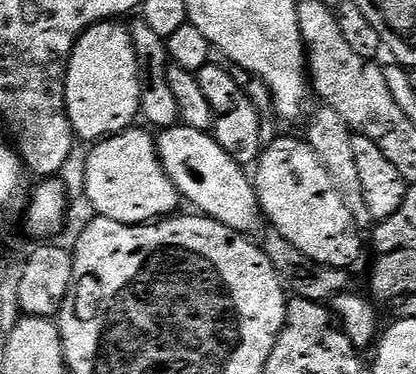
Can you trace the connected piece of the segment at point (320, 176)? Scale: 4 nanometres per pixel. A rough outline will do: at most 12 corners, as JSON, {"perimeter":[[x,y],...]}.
{"perimeter":[[309,142],[255,164],[262,216],[299,253],[352,268],[357,220]]}

